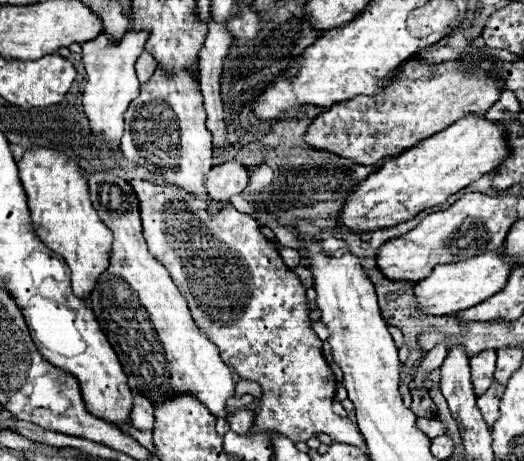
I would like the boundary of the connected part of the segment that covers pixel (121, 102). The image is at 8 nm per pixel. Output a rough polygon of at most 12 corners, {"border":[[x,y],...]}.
{"border":[[147,31],[83,43],[83,109],[119,153]]}

